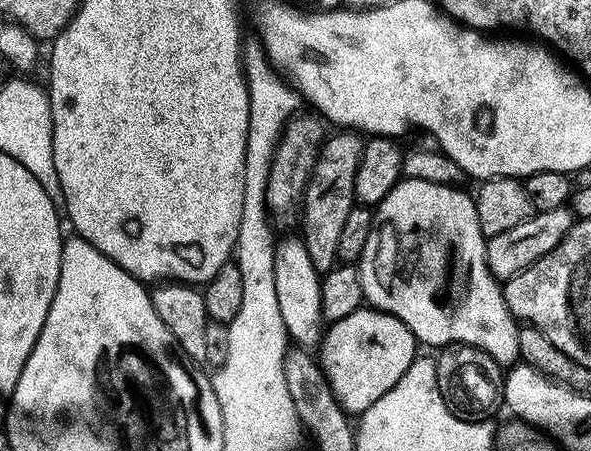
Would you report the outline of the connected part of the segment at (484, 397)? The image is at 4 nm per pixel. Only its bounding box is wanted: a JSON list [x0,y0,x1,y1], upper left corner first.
[436,345,503,423]

